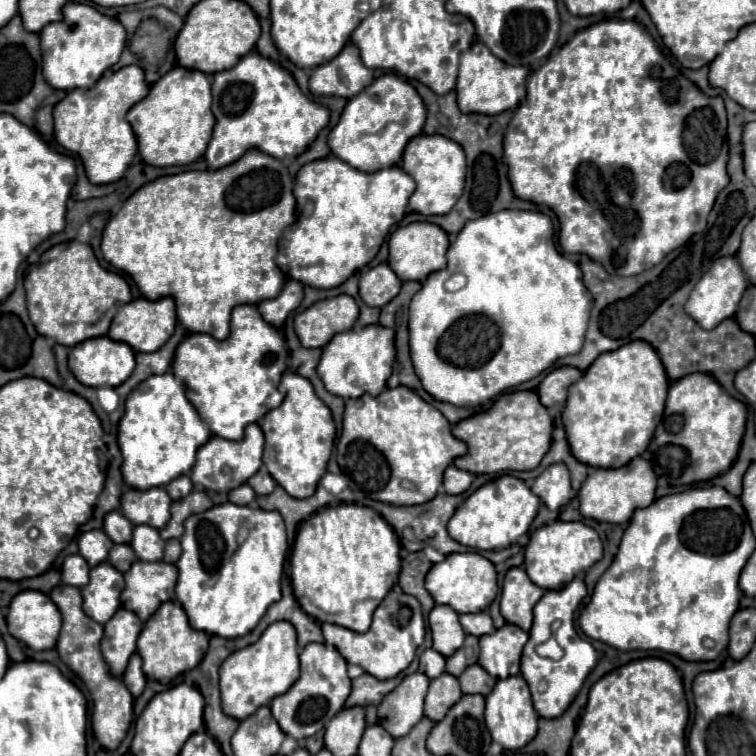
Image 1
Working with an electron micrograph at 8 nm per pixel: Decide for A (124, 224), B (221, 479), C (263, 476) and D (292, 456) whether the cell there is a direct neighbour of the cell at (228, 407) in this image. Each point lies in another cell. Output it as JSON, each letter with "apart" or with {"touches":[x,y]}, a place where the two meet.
{"A":{"touches":[229,323]},"B":{"touches":[238,438]},"C":"apart","D":{"touches":[279,392]}}

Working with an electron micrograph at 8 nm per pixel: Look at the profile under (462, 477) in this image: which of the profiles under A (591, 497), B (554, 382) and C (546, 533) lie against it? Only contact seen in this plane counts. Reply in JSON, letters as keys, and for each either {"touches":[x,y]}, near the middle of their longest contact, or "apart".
{"A":"apart","B":"apart","C":"apart"}

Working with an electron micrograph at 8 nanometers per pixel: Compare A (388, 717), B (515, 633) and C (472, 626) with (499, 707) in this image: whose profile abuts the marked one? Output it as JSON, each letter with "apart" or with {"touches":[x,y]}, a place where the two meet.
{"A":"apart","B":{"touches":[508,676]},"C":"apart"}

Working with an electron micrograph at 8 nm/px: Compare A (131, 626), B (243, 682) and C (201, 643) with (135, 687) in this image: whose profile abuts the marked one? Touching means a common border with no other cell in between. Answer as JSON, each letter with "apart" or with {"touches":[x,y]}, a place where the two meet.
{"A":{"touches":[126,664]},"B":"apart","C":{"touches":[141,663]}}

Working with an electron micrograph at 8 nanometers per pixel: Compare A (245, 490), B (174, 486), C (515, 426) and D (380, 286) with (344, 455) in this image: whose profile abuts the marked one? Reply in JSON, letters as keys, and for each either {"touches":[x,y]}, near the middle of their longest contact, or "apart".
{"A":"apart","B":"apart","C":{"touches":[462,441]},"D":"apart"}

